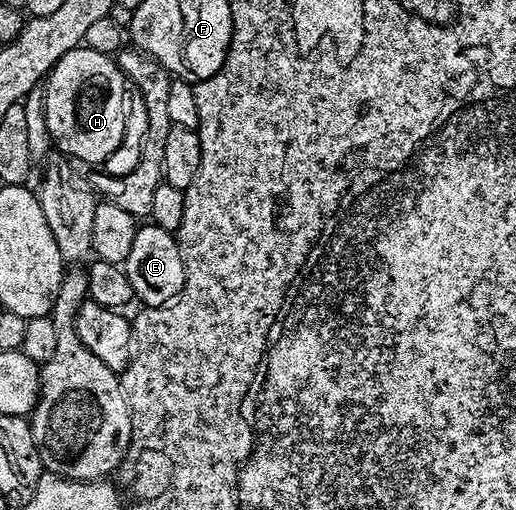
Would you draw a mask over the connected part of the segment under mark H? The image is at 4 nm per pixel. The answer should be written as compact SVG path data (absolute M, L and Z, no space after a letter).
M79 47L68 51L68 55L64 55L56 62L44 81L47 127L53 144L57 146L57 148L62 148L63 150L61 150L61 152L65 154L67 158L73 159L72 157L75 157L76 160L83 161L86 165L98 165L101 161L108 160L109 157L121 147L122 136L126 133L126 89L128 90L126 74L118 68L118 62L113 56L106 56L99 51L94 51L87 47Z

